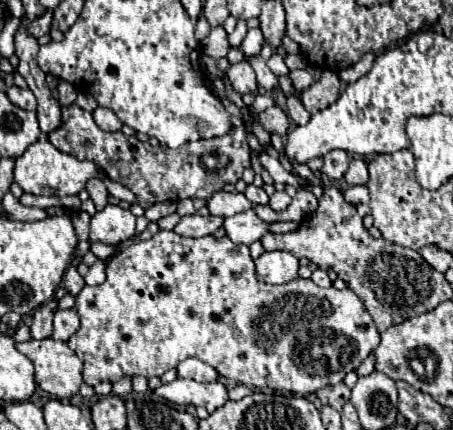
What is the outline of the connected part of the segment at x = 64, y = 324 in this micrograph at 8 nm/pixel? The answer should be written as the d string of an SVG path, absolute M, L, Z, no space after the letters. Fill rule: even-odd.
M60 310L54 314L54 330L52 330L52 338L54 340L68 340L74 332L76 326L80 326L80 320L76 318L76 310Z

